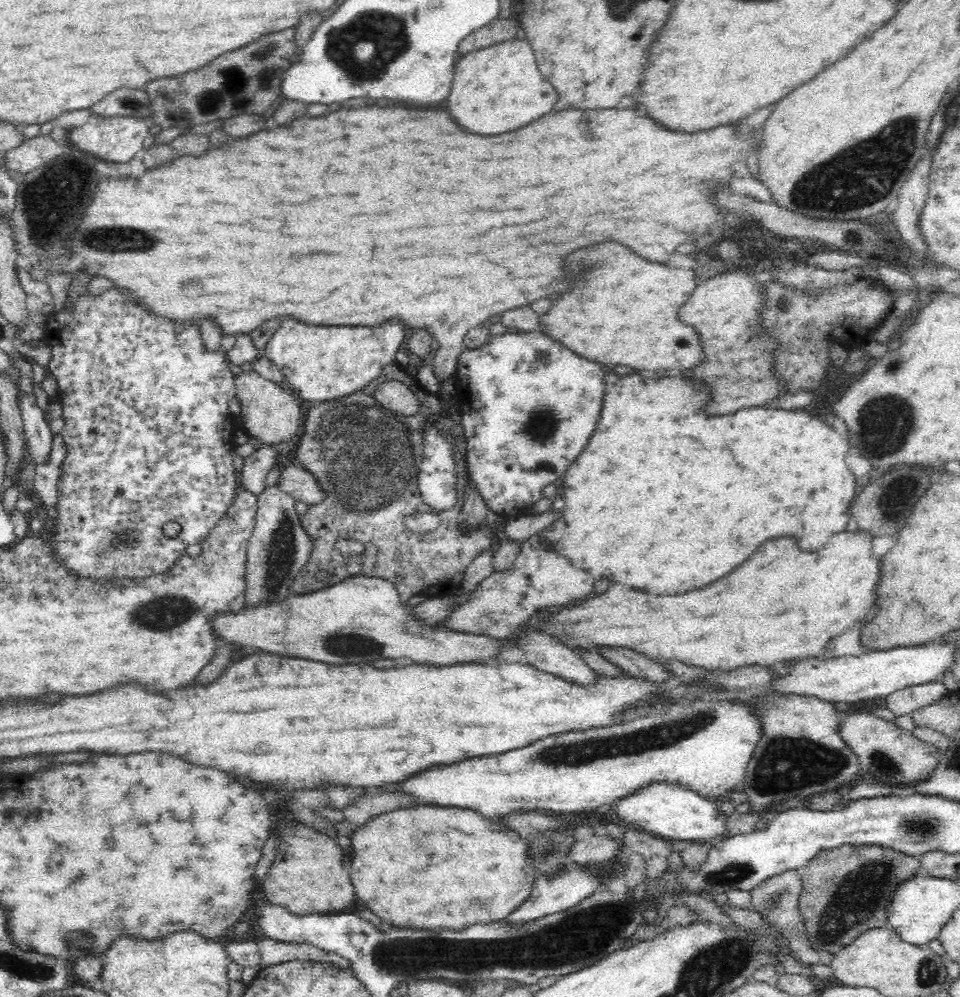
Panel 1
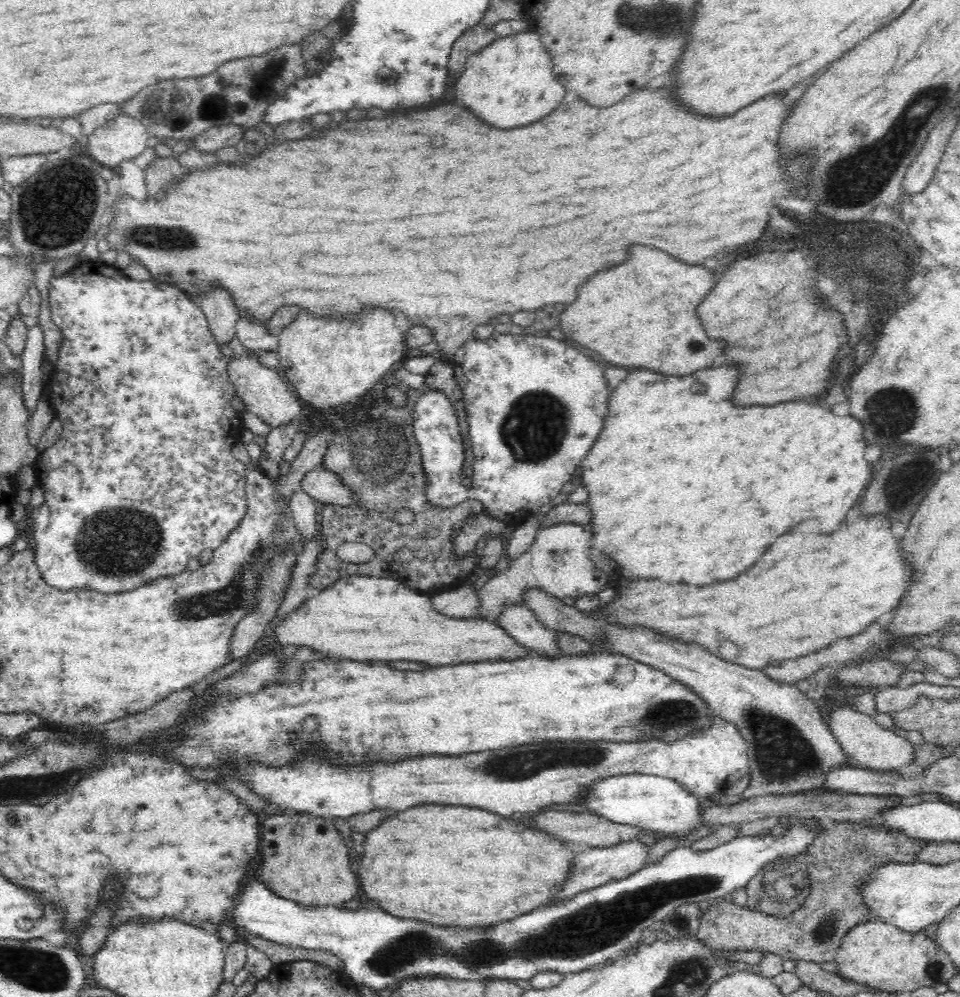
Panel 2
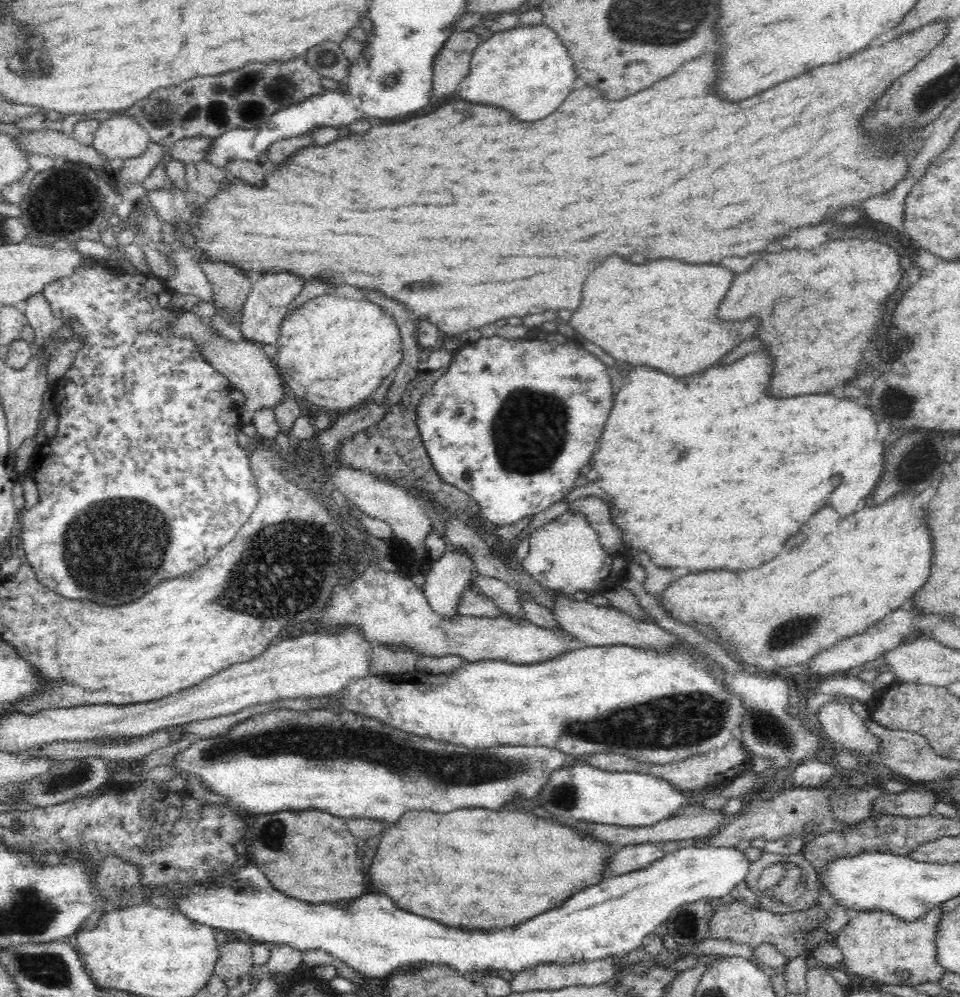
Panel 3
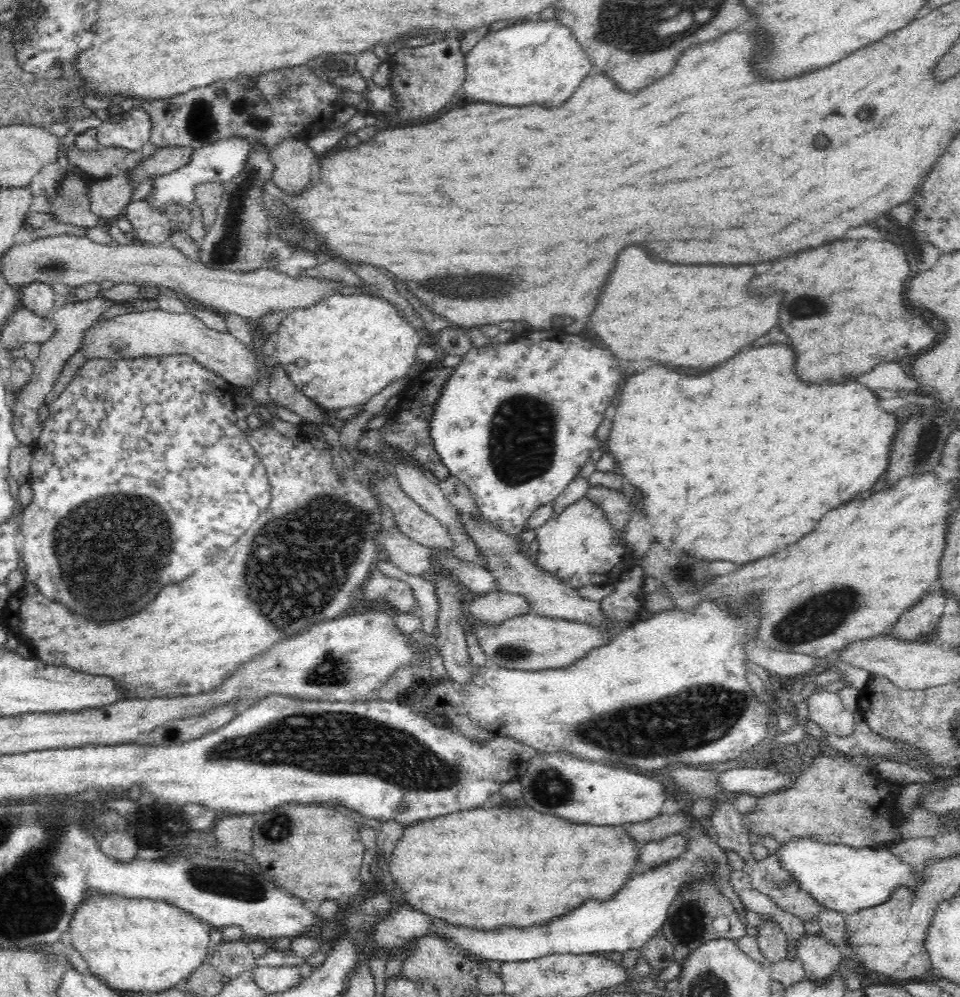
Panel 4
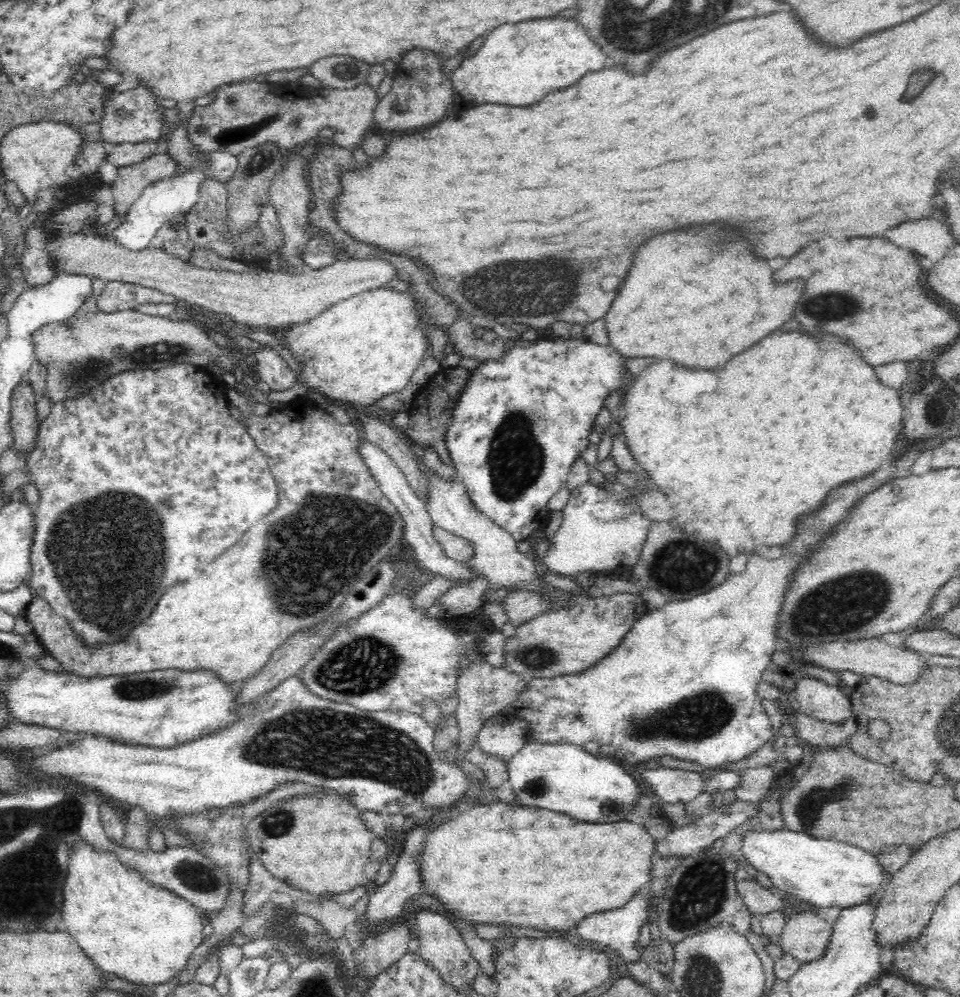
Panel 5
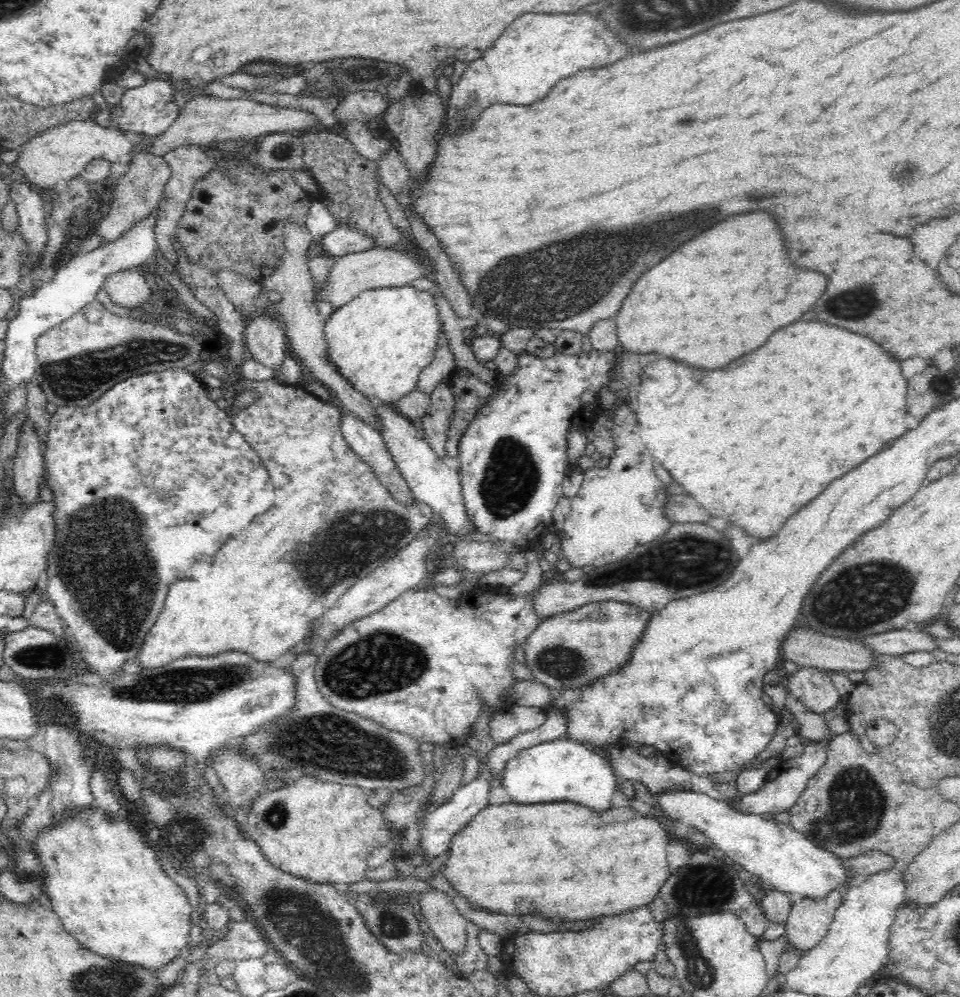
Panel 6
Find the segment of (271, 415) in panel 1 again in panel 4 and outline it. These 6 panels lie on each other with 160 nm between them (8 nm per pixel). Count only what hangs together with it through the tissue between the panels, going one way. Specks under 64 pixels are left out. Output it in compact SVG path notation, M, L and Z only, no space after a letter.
M150 310L149 312L130 312L108 320L94 323L83 334L79 350L67 360L58 380L54 383L52 392L48 394L45 404L49 405L57 399L66 386L78 376L82 364L92 358L107 358L107 360L134 360L142 356L173 356L187 354L195 361L215 372L231 385L236 387L254 386L259 375L258 369L264 365L258 347L246 346L229 332L218 332L208 329L198 318L190 314L173 314L166 310Z

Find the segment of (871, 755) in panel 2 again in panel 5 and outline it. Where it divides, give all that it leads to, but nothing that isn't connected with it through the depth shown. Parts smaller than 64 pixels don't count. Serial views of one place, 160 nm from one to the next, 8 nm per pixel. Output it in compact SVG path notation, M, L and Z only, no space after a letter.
M801 676L790 684L801 711L811 718L840 725L853 716L847 696L824 680Z

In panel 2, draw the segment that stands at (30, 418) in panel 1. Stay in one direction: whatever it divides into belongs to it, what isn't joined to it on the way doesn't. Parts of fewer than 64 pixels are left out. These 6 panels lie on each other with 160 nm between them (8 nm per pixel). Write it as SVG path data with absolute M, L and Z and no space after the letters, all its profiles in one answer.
M40 325L31 326L27 332L26 346L21 354L22 359L22 395L24 395L24 405L28 411L36 410L40 394L42 394L42 384L46 381L42 373L44 364L44 332Z

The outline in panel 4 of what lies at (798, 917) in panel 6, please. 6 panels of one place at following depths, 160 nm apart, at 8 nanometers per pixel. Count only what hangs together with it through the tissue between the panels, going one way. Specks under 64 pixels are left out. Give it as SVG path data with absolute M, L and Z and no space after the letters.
M804 934L796 940L797 956L802 962L806 978L816 981L827 981L839 969L842 953L840 948L825 937Z

